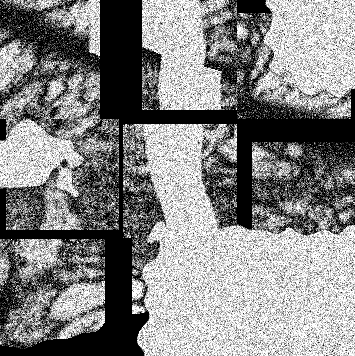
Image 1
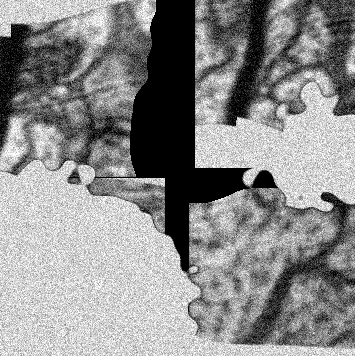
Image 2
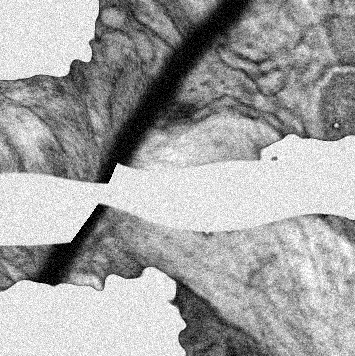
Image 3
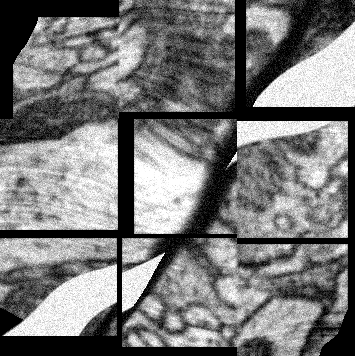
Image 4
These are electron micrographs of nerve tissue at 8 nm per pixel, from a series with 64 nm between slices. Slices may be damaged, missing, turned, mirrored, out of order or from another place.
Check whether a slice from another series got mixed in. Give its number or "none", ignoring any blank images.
2

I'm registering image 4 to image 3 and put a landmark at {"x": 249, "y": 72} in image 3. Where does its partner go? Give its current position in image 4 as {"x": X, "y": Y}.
{"x": 176, "y": 308}

